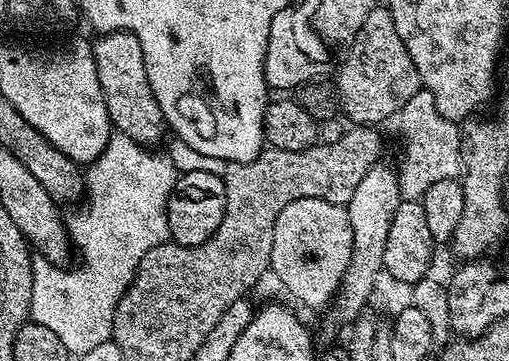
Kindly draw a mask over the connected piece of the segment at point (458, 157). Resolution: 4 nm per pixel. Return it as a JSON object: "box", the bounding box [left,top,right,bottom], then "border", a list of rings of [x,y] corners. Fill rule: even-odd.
{"box":[396,87,462,201],"border":[[[421,87],[401,107],[400,137],[404,140],[404,154],[396,169],[400,195],[406,201],[420,201],[424,192],[441,179],[457,179],[461,176],[462,151],[460,150],[460,125],[451,117],[444,117],[438,111],[434,95]]]}

